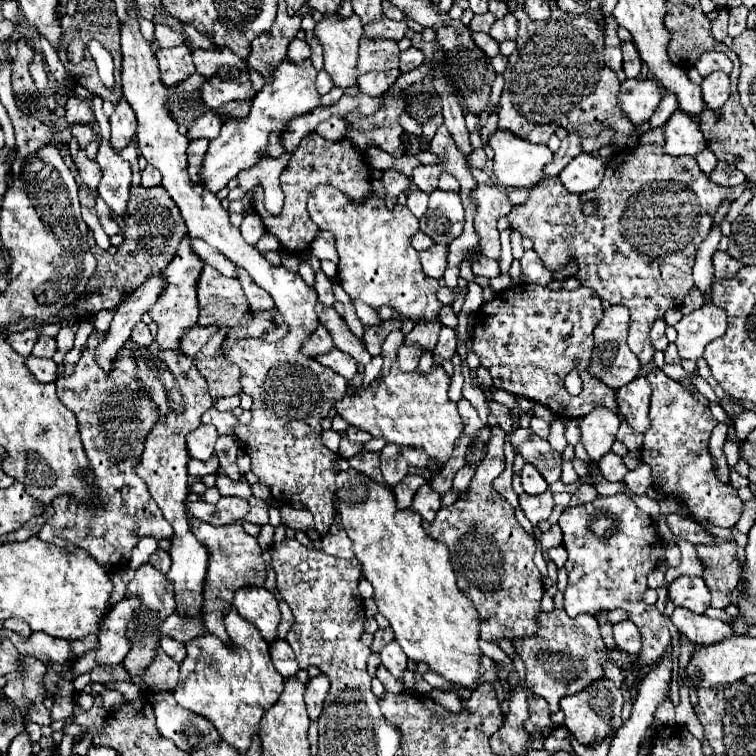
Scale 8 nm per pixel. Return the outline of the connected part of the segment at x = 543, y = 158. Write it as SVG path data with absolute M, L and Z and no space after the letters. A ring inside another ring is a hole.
M500 129L490 137L490 147L494 149L494 175L506 189L532 189L546 177L544 165L554 159L546 145L522 141Z

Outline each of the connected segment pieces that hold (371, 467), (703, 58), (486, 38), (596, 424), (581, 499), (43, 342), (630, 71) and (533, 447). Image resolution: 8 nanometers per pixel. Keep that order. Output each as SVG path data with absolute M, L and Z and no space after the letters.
M362 453L362 455L356 455L352 459L348 459L350 467L368 475L370 479L374 479L376 483L384 485L382 481L382 473L380 473L380 463L378 463L378 453Z
M706 51L704 55L700 55L700 59L696 61L694 67L698 69L698 73L700 73L702 77L708 77L710 73L716 71L722 71L729 75L732 71L733 64L725 54Z
M472 33L472 39L476 41L476 45L478 45L488 57L498 55L498 43L496 43L496 39L492 39L488 33Z
M596 407L586 417L578 419L582 431L582 443L592 461L600 461L612 447L616 439L616 431L620 427L620 419L616 413L606 407Z
M584 483L584 485L572 495L570 505L576 507L576 505L582 505L582 503L592 503L592 499L596 499L596 497L598 497L596 489L594 489L590 483Z
M42 335L32 349L32 355L36 357L52 357L54 353L56 353L56 337L46 337L46 335Z
M622 43L624 53L624 73L626 77L638 77L640 75L640 53L632 43Z
M518 427L512 433L512 445L514 451L518 451L528 463L532 463L540 471L548 485L560 479L560 453L554 451L546 439L534 435L530 429Z

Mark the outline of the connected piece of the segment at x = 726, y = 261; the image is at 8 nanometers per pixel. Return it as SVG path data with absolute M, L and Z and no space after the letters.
M716 251L712 257L712 265L714 265L716 281L724 281L724 279L734 277L734 273L742 267L742 263L736 263L736 259L732 259L726 251Z

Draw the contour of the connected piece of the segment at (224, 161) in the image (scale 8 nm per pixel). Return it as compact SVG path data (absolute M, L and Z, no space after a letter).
M284 61L274 71L274 79L252 99L250 113L244 119L228 119L222 125L222 131L216 139L210 141L204 165L202 165L202 183L218 193L226 187L238 171L254 167L264 157L264 147L268 147L268 137L272 133L284 131L284 127L296 115L306 115L314 107L320 107L320 93L316 91L316 69L310 61L290 63Z

